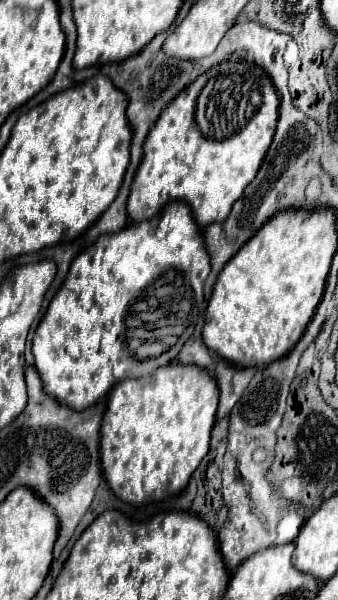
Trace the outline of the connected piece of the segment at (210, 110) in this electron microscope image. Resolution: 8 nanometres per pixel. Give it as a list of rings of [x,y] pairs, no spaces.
[[[227,60],[201,74],[163,110],[147,134],[143,160],[127,198],[131,222],[153,218],[173,200],[187,202],[201,228],[223,222],[267,154],[277,126],[277,108],[279,96],[271,78],[257,64]]]

